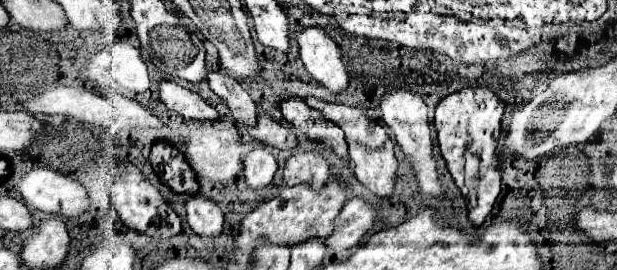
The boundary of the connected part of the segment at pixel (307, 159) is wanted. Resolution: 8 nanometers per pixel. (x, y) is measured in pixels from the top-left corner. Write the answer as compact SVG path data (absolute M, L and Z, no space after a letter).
M313 150L301 152L301 154L293 154L285 164L283 178L285 178L287 186L307 184L313 190L321 190L329 182L329 166Z

